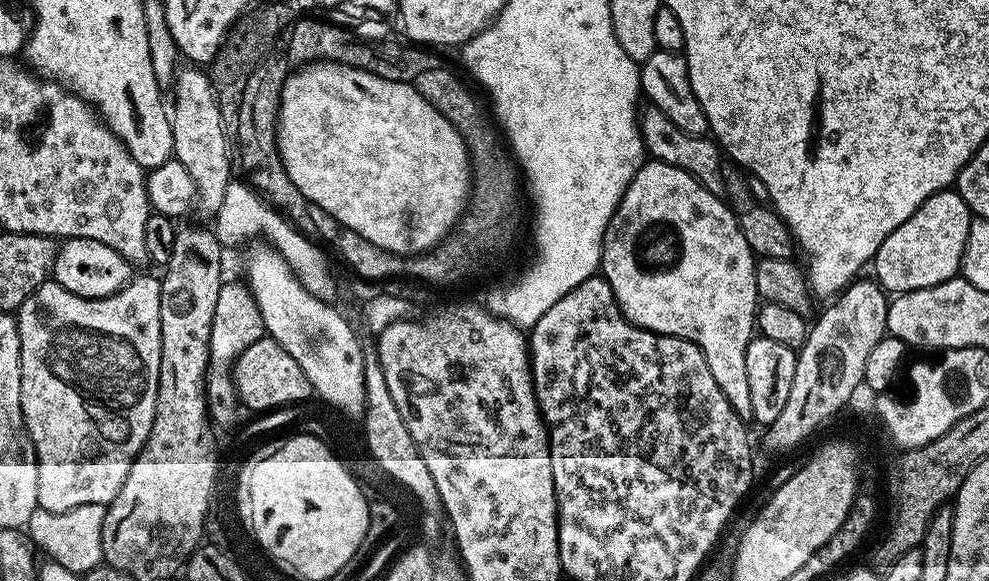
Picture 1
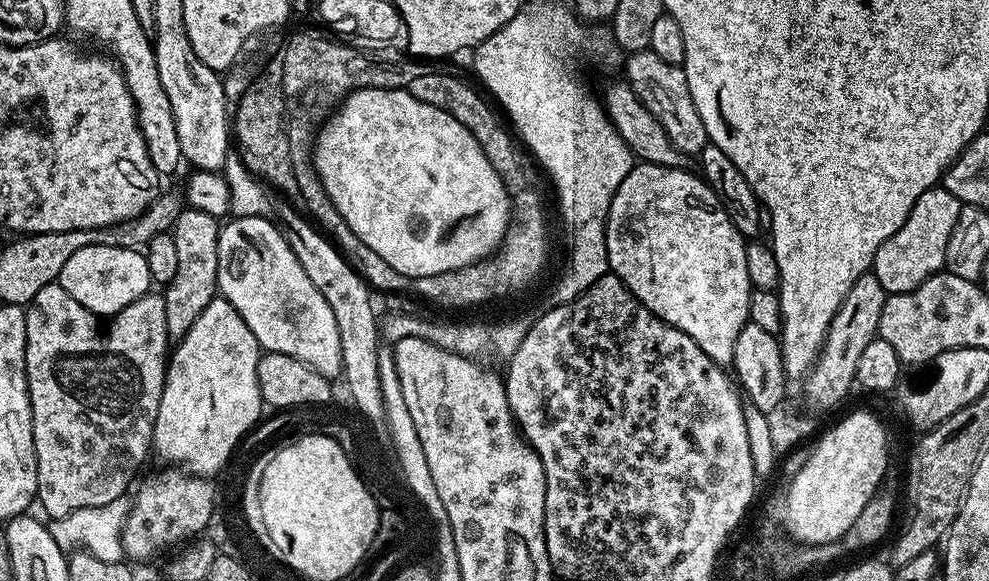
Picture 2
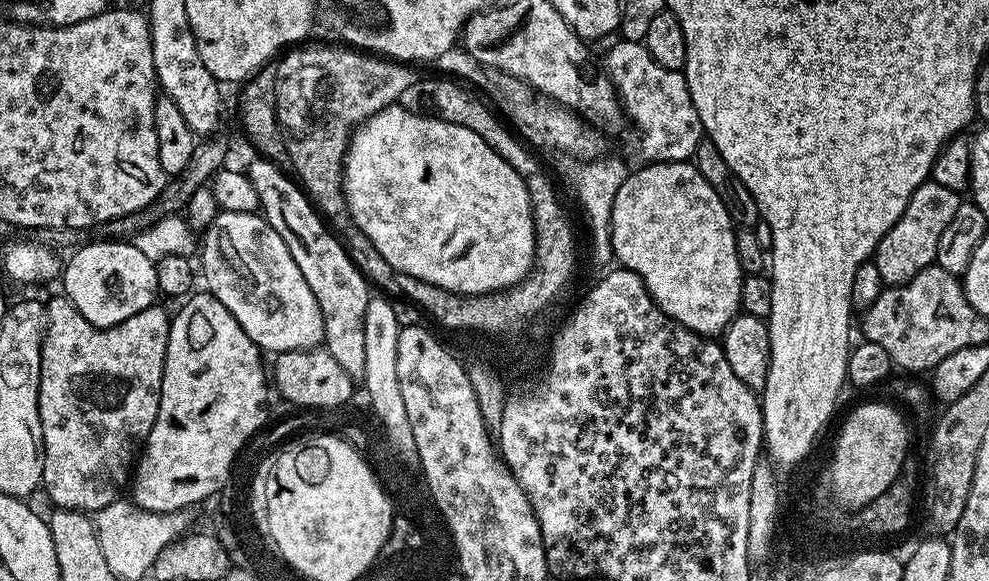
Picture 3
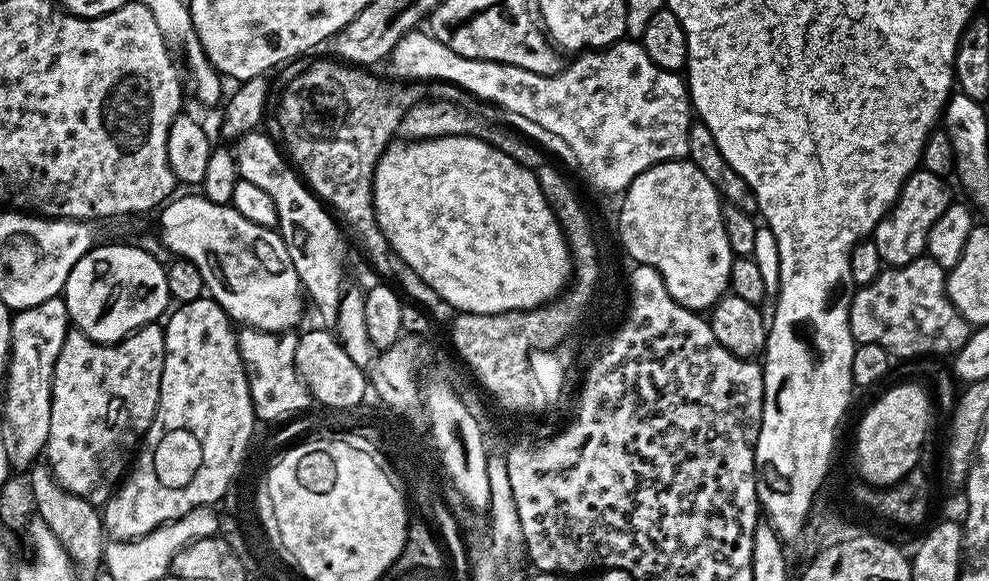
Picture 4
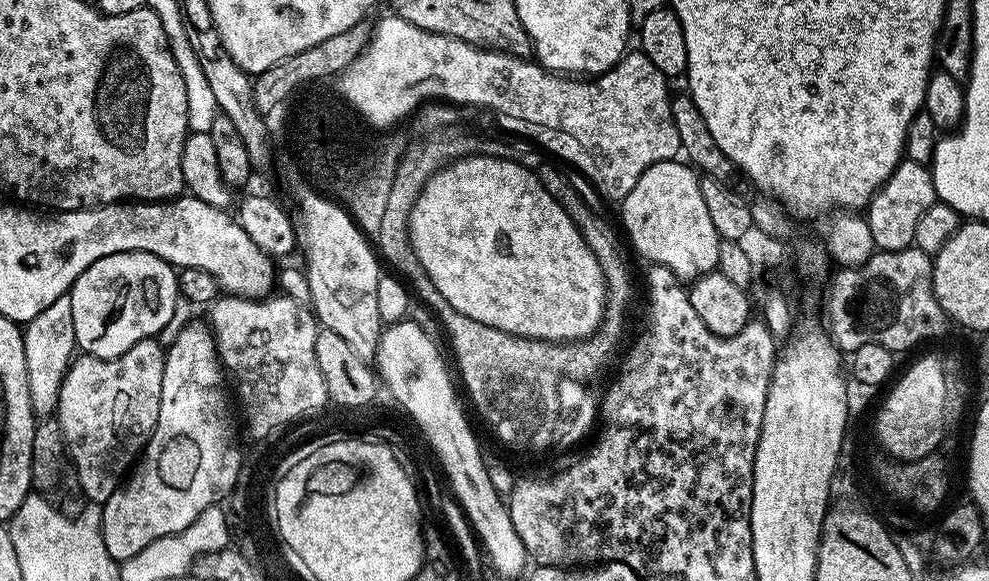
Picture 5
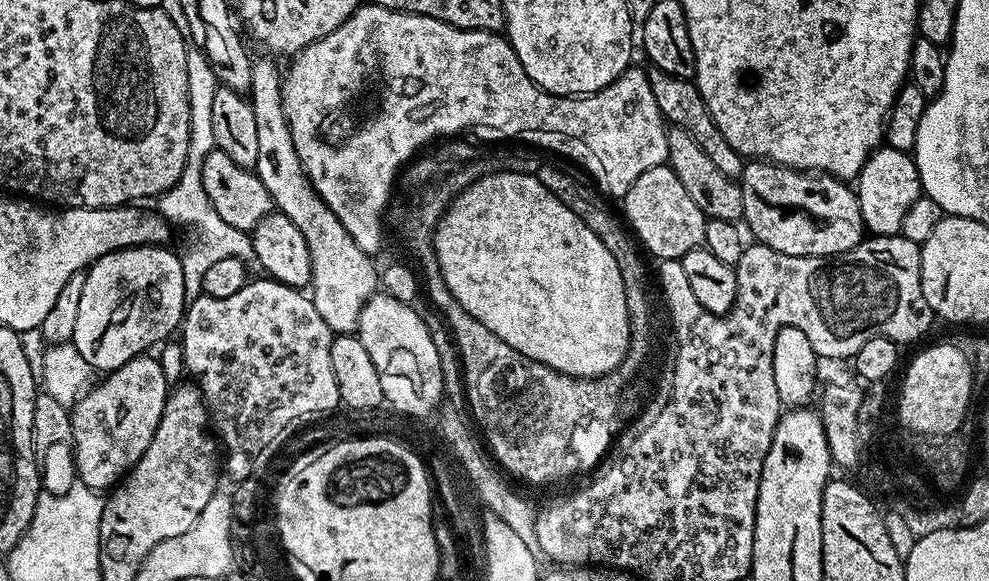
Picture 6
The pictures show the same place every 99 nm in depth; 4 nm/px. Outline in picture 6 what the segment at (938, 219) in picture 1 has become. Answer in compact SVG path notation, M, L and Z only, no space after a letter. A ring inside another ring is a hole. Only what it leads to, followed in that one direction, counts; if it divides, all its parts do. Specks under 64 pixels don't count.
M887 146L877 148L874 155L862 166L860 175L856 177L854 191L858 198L858 206L862 210L865 229L873 236L897 235L902 226L902 220L906 218L906 212L914 206L914 202L922 194L920 175L916 169L915 159L902 150L894 150Z

